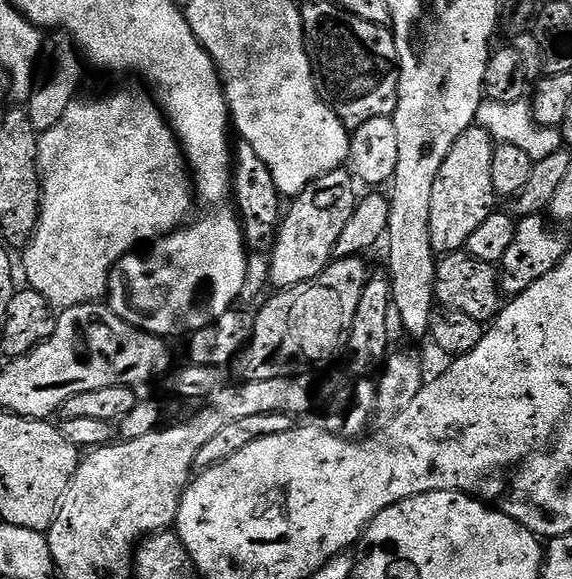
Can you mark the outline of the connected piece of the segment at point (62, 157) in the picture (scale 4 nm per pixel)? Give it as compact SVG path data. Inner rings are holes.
M117 91L90 103L78 98L67 105L57 124L40 132L37 167L41 171L41 211L19 263L25 266L28 290L39 293L55 309L100 300L109 270L123 256L136 252L140 243L149 245L170 235L190 218L195 188L181 144L156 102L145 95Z

